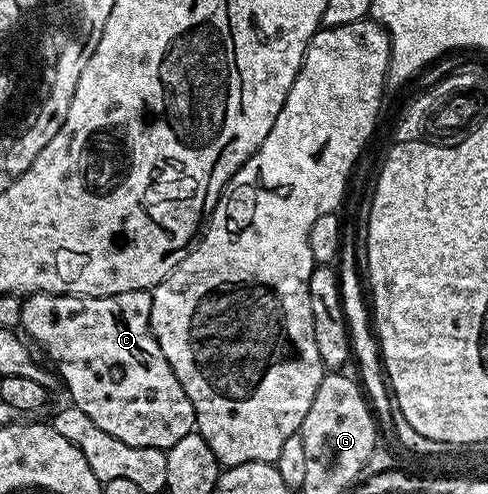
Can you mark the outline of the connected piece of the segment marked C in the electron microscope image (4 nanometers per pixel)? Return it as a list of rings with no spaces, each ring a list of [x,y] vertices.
[[[36,291],[20,300],[19,327],[34,344],[37,342],[39,346],[45,347],[57,362],[60,382],[63,387],[65,383],[69,390],[73,398],[70,399],[72,406],[83,409],[83,413],[87,413],[87,417],[91,417],[91,421],[95,421],[103,433],[119,437],[119,441],[126,445],[154,447],[166,452],[171,445],[175,445],[175,441],[194,434],[197,418],[191,397],[183,393],[179,377],[171,369],[167,357],[163,357],[163,349],[153,335],[149,324],[152,300],[149,291],[115,293],[107,297],[52,295],[46,291]]]

